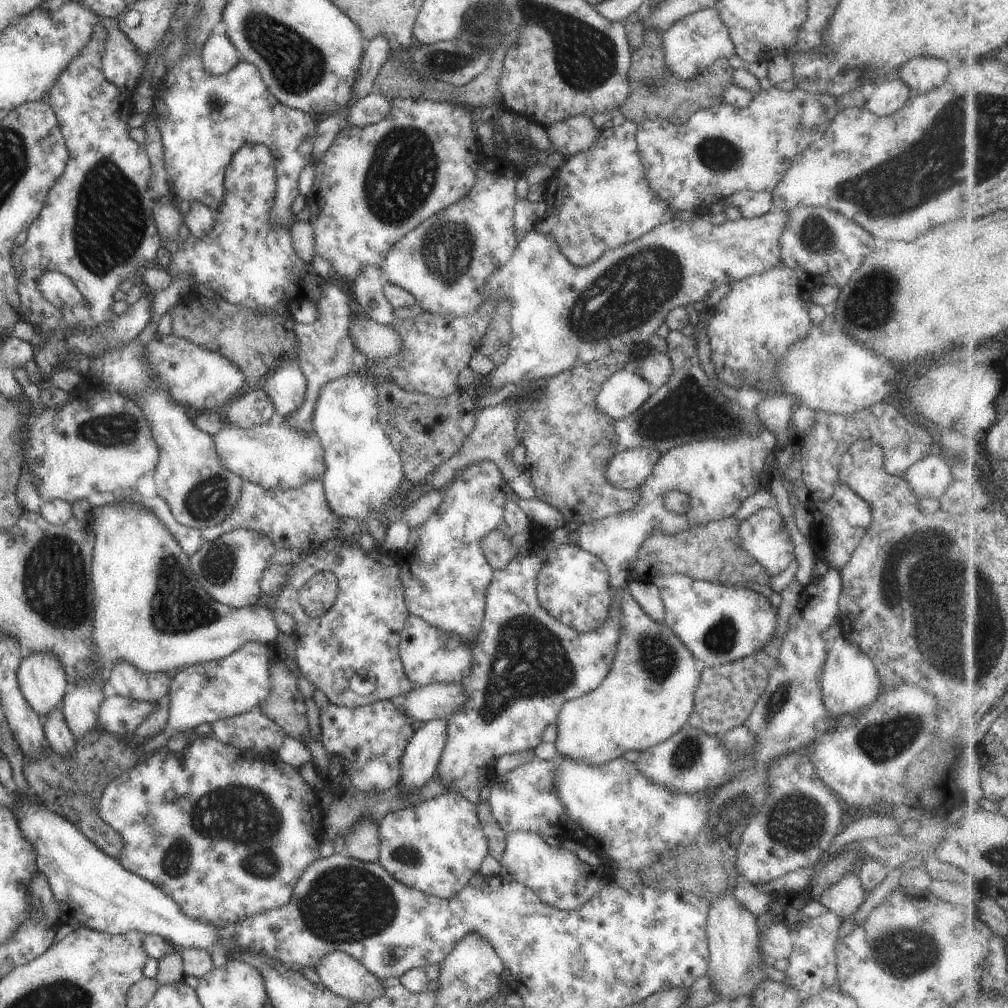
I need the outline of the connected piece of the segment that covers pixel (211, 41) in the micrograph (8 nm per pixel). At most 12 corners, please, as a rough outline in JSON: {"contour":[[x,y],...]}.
{"contour":[[210,34],[201,48],[203,72],[219,76],[240,62],[224,35]]}

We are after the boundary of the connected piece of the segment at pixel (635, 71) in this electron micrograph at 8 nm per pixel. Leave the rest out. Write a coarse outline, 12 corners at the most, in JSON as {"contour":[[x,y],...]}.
{"contour":[[659,30],[630,54],[629,96],[619,104],[636,125],[681,124],[723,103],[734,70],[717,58],[679,80],[663,61]]}

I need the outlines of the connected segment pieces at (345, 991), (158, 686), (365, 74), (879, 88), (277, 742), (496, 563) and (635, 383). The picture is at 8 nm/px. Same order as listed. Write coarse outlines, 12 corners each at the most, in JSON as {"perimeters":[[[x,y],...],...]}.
{"perimeters":[[[343,952],[313,970],[320,984],[353,1003],[379,998],[381,982]],[[131,664],[110,668],[107,689],[131,700],[166,697],[171,675],[145,674]],[[377,34],[367,41],[351,102],[370,93],[390,43]],[[898,80],[873,82],[863,104],[875,116],[888,116],[911,91]],[[251,709],[213,722],[210,737],[236,750],[275,753],[283,730]],[[497,530],[479,540],[487,565],[505,568],[518,551]],[[630,367],[601,384],[593,404],[615,421],[637,410],[651,386]]]}

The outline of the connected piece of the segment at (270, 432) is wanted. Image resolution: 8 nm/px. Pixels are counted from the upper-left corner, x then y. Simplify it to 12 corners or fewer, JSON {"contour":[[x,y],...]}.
{"contour":[[272,421],[224,423],[211,442],[227,472],[262,488],[323,475],[314,434]]}

